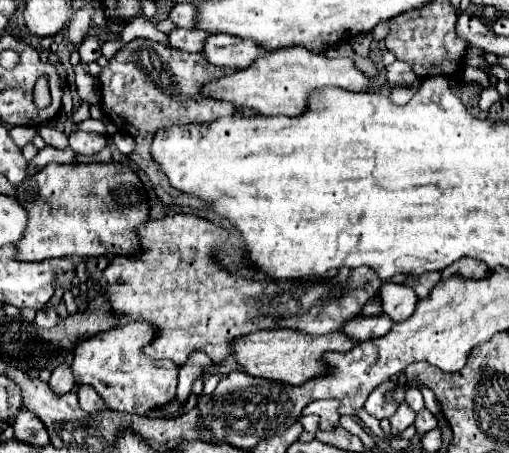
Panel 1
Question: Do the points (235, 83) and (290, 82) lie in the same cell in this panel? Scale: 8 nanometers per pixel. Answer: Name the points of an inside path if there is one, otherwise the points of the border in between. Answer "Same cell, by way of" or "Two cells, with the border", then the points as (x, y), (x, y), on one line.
Same cell, by way of (279, 90), (283, 82)

